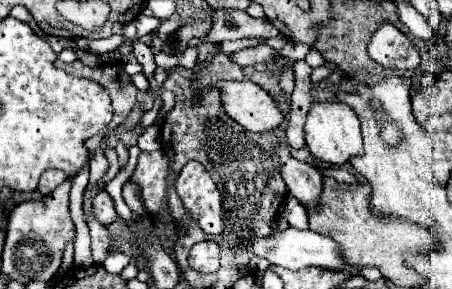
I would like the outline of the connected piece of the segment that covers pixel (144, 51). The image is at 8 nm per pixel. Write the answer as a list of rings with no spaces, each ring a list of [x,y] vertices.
[[[134,42],[134,54],[136,54],[138,62],[144,66],[146,78],[150,78],[150,74],[156,70],[156,62],[154,62],[154,54],[152,54],[150,46],[146,46],[144,42]]]

